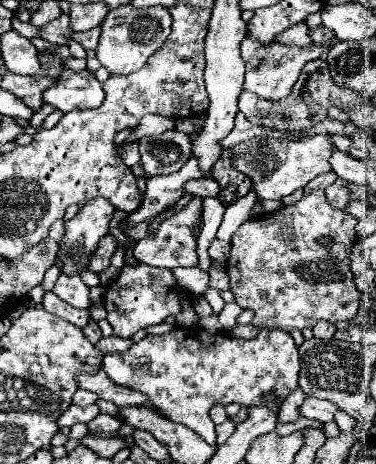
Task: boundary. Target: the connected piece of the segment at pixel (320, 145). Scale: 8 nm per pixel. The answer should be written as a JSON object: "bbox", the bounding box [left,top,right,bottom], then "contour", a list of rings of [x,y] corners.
{"bbox":[231,133,335,199],"contour":[[[319,133],[313,137],[305,137],[299,141],[285,141],[285,139],[263,139],[263,137],[253,137],[249,141],[243,141],[235,145],[231,151],[235,155],[235,167],[249,175],[253,181],[253,187],[257,191],[259,199],[281,199],[295,189],[301,189],[307,185],[309,179],[329,173],[329,157],[331,149],[335,145],[331,143],[329,133]]]}

